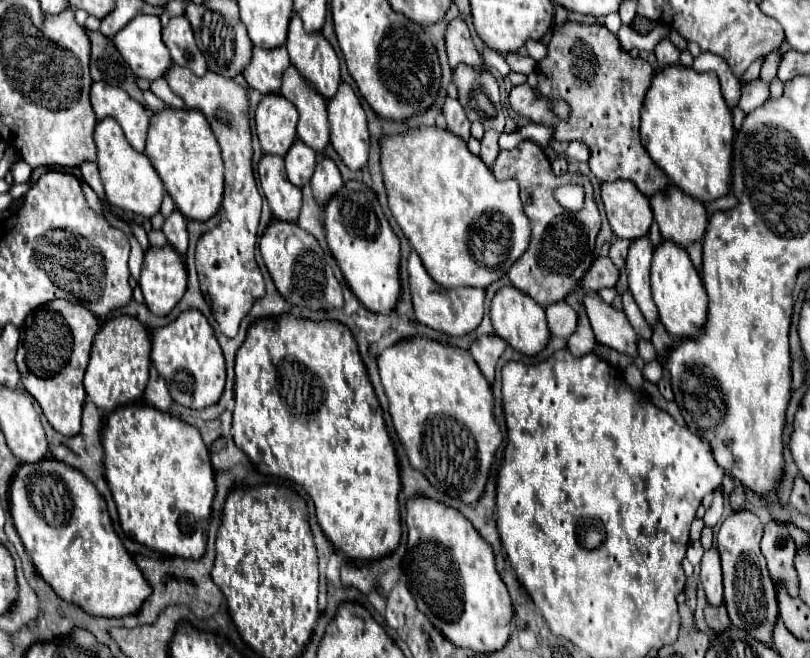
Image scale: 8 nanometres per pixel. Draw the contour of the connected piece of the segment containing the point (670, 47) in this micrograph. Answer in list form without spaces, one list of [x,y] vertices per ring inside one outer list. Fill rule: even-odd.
[[[663,38],[657,46],[655,46],[655,56],[659,60],[659,66],[671,66],[671,64],[679,64],[679,48],[669,40],[669,38]]]

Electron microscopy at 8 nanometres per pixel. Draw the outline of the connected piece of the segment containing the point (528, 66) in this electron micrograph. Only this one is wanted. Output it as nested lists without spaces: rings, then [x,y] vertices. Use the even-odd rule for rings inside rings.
[[[515,52],[505,54],[505,60],[507,60],[507,64],[509,64],[509,68],[511,68],[513,72],[521,72],[521,74],[527,74],[527,76],[529,76],[529,74],[535,70],[535,60],[533,60],[533,58],[519,56],[519,54],[515,54]]]

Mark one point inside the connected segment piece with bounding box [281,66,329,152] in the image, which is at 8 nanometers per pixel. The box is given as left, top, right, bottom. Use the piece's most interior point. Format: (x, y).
(313, 128)

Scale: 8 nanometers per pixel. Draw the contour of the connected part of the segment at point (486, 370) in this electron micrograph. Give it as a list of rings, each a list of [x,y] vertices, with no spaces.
[[[491,334],[491,336],[479,336],[469,352],[471,356],[475,358],[477,366],[481,368],[483,376],[487,378],[489,384],[493,384],[493,376],[495,376],[495,366],[497,366],[497,360],[499,356],[503,354],[503,350],[507,348],[507,342],[503,338],[499,338],[497,334]]]

